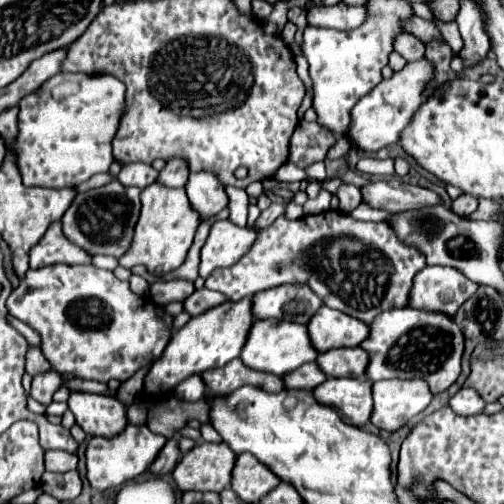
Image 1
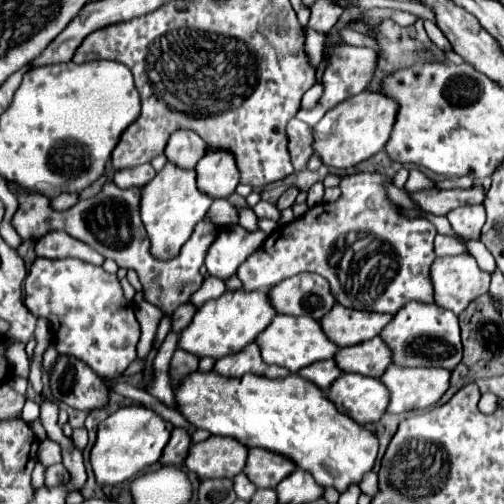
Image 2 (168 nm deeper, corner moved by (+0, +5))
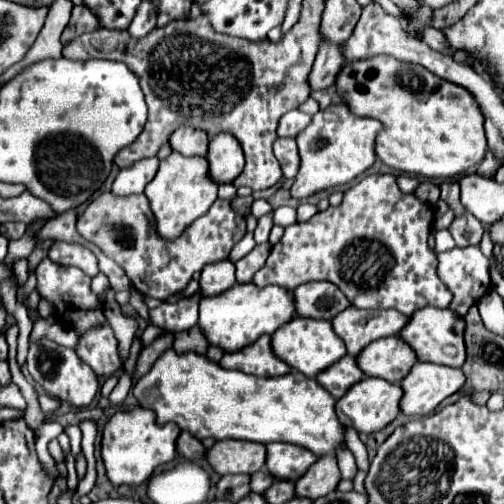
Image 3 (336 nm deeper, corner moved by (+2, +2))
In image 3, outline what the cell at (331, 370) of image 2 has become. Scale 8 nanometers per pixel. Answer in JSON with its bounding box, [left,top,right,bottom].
[316,354,364,400]

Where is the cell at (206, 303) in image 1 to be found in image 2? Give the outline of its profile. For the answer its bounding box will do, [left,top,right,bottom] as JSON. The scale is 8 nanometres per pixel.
[172,303,198,333]

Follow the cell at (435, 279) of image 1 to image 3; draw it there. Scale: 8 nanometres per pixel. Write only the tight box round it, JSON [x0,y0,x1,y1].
[438,246,490,316]

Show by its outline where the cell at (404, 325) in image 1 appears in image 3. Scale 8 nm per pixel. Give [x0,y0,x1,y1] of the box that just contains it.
[400,308,466,368]

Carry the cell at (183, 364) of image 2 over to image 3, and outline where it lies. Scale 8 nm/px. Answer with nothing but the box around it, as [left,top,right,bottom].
[172,326,208,354]

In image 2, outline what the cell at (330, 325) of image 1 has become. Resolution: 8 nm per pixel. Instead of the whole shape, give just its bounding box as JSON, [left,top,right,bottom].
[320,303,392,347]

